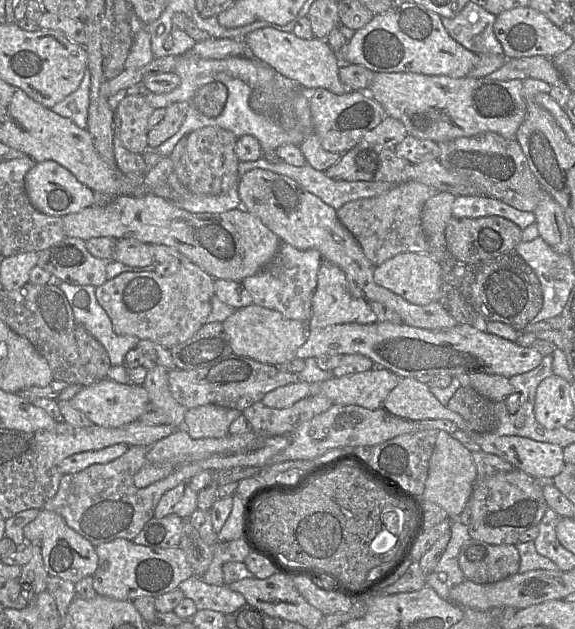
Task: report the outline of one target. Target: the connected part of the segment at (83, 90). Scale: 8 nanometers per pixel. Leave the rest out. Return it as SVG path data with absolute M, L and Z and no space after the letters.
M87 69L78 89L51 107L51 110L64 118L70 119L79 128L86 129L90 88L91 73Z

